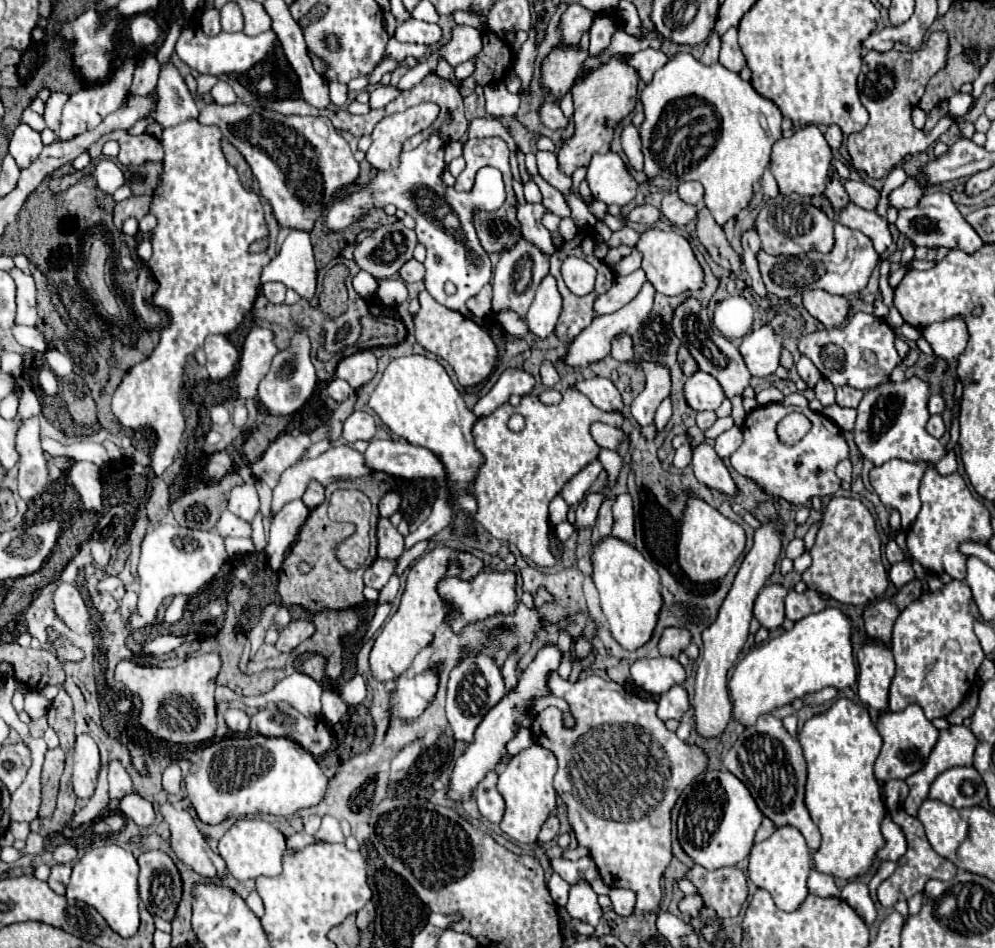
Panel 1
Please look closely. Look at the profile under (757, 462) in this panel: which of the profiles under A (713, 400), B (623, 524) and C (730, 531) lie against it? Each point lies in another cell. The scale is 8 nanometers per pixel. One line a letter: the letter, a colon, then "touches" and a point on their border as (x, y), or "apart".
A: apart
B: apart
C: apart

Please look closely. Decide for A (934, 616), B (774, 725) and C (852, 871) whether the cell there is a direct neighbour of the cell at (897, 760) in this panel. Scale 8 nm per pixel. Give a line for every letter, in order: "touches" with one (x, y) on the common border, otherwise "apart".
A: touches (918, 706)
B: apart
C: touches (878, 754)

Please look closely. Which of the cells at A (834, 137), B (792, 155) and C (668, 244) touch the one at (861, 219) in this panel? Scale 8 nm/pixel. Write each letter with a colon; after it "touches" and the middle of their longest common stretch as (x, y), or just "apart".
A: apart
B: apart
C: apart

